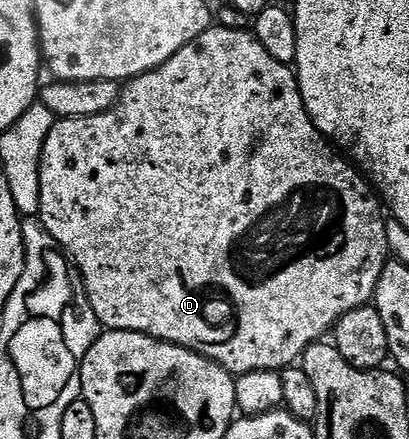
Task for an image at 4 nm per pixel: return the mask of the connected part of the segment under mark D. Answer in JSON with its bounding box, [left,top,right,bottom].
[38,25,390,377]

